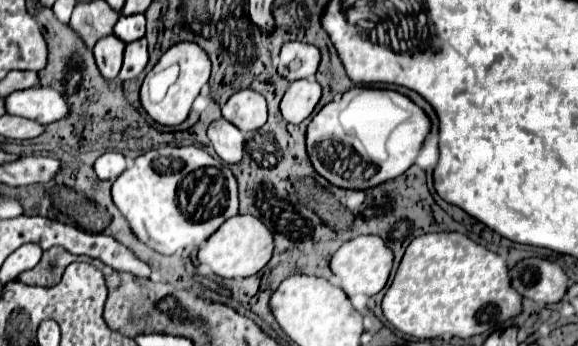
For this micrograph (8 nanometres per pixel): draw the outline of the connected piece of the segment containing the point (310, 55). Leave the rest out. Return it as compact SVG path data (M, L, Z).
M289 41L283 45L279 55L279 75L289 83L297 79L313 79L319 67L319 49L301 41Z

